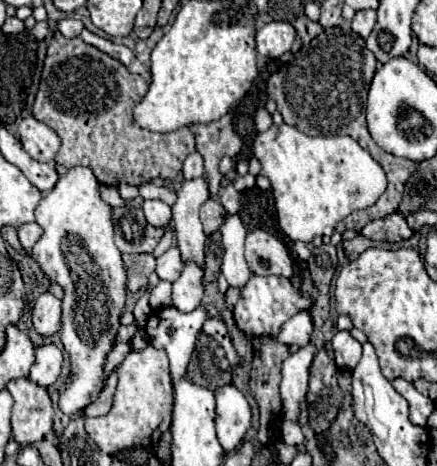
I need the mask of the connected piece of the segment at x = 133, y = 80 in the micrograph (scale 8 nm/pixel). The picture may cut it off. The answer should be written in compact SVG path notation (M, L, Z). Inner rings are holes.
M55 32L47 48L33 116L61 136L61 150L55 162L65 168L87 166L99 174L95 178L105 186L141 186L153 178L173 180L181 172L185 156L195 152L195 136L189 128L161 134L137 126L133 108L147 90L149 84L131 74L119 60L85 44L81 38L65 38Z

